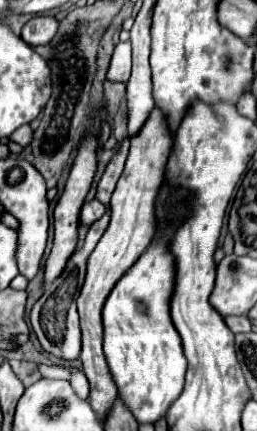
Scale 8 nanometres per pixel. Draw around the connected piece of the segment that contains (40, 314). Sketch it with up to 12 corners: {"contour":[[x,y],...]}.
{"contour":[[109,225],[89,227],[83,247],[31,309],[45,351],[77,359],[81,331],[75,299],[91,251]]}

